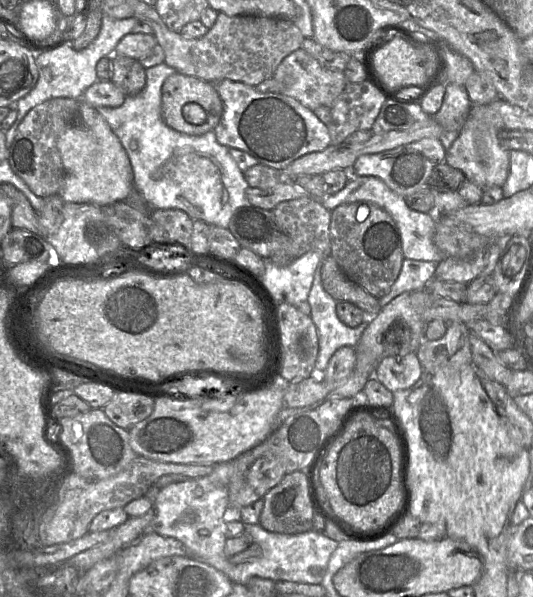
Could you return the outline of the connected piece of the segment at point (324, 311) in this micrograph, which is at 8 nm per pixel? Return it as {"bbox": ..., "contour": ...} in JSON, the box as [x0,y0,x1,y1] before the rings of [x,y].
{"bbox":[307,262,370,371],"contour":[[[322,262],[315,270],[307,301],[311,307],[310,317],[318,331],[319,352],[314,369],[325,371],[331,357],[339,348],[357,346],[370,317],[357,327],[349,327],[338,318],[337,300],[323,288],[321,267]]]}

